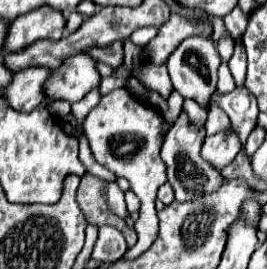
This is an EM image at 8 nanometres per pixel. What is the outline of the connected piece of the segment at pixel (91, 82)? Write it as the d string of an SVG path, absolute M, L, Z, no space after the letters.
M80 53L72 59L66 59L60 69L54 69L44 89L48 101L66 99L70 103L76 103L88 91L98 87L100 81L102 77L98 73L96 61L88 53Z

